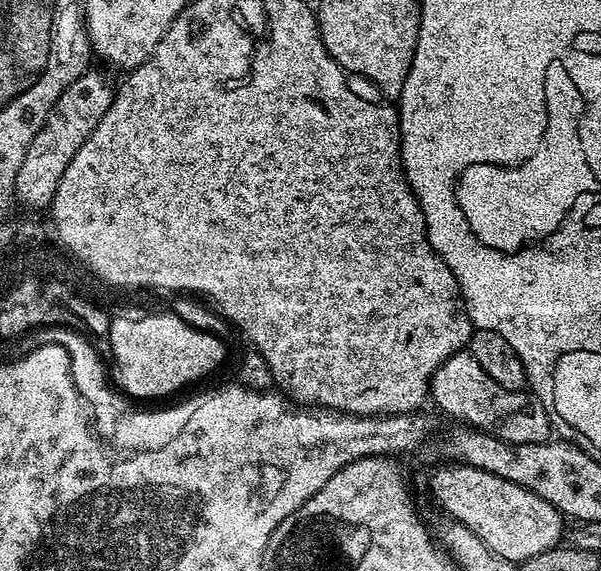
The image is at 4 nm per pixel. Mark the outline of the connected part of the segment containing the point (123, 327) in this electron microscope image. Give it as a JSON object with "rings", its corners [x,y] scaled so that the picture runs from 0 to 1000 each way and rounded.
{"rings":[[[288,548],[191,557],[180,592],[183,615],[190,620],[190,643],[196,648],[196,671],[223,702],[283,692],[353,655],[376,629],[376,608],[369,599],[364,588],[323,574]]]}

